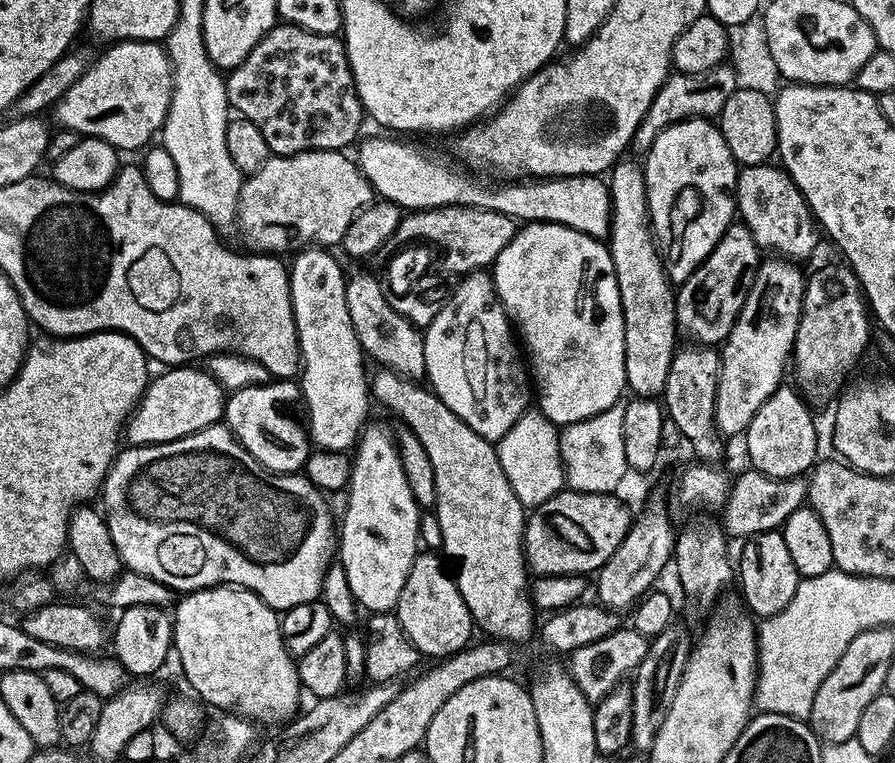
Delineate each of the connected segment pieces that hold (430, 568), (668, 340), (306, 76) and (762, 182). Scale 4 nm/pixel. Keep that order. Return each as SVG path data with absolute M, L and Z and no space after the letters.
M422 552L417 555L394 612L408 640L420 654L425 650L428 654L444 652L448 648L459 652L469 645L469 638L474 633L474 621L457 590L455 579L446 574L441 562L432 554Z
M628 159L613 164L606 176L608 192L612 196L612 227L608 245L623 306L625 385L639 398L655 399L664 393L676 351L678 303L652 235L643 167Z
M277 23L256 43L254 50L250 50L248 57L238 67L231 69L227 73L226 83L228 86L228 103L231 111L253 123L262 132L262 136L266 140L266 146L269 148L271 155L274 156L293 156L299 152L317 152L318 150L335 152L347 149L347 144L353 143L352 145L355 145L357 143L358 135L356 136L356 131L363 126L364 120L366 121L364 103L360 101L360 95L356 92L356 82L352 73L352 67L344 49L344 41L339 35L327 36L326 34L318 34L317 32L300 28L297 24Z
M771 163L741 167L737 173L734 199L741 223L760 248L777 249L781 257L792 262L801 262L815 250L820 239L819 227L801 192L781 167Z

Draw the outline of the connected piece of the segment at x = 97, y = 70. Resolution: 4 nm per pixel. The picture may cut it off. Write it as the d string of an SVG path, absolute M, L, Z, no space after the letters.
M121 40L105 48L108 49L97 61L95 59L89 63L80 79L55 103L56 124L61 129L76 131L81 138L105 140L121 153L132 152L140 147L143 149L148 144L147 140L163 129L168 116L172 101L172 63L168 60L167 51L159 43L150 40Z

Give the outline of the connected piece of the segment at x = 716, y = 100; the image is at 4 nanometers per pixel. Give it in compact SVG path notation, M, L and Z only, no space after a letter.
M732 66L712 68L702 74L676 72L669 75L658 90L654 102L650 102L650 110L646 110L638 130L632 135L631 147L637 148L640 154L647 153L654 138L658 138L658 134L662 134L662 130L666 130L671 124L693 118L719 117L722 106L726 106L726 98L730 98L730 94L734 94L736 89L735 70Z

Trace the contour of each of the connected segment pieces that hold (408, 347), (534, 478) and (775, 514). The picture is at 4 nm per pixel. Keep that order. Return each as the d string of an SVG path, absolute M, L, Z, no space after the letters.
M368 272L349 275L346 280L346 306L350 310L350 322L356 331L365 357L377 360L381 369L396 373L401 378L424 376L424 337L421 329L397 312L389 300L385 285L380 284Z
M529 410L498 442L500 465L518 498L526 506L541 504L561 491L562 461L560 450L561 433L557 425L536 410Z
M753 468L746 470L736 482L733 481L722 508L723 529L726 536L732 540L777 531L794 510L803 507L807 499L807 483L803 479L778 480Z

